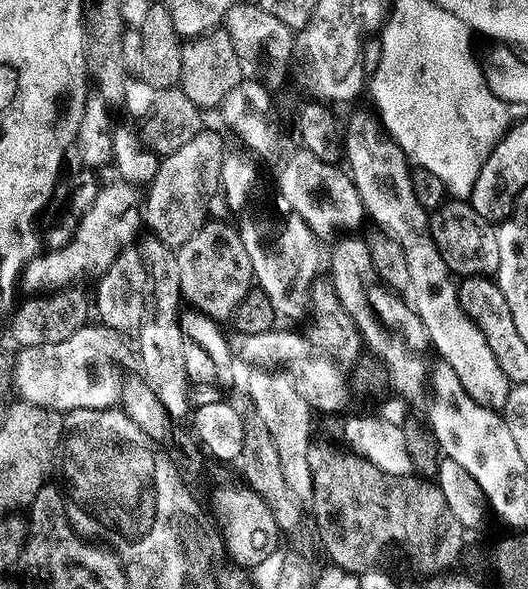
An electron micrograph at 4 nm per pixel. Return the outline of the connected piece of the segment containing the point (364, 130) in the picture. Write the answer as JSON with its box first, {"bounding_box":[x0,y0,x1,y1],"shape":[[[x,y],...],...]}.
{"bounding_box":[344,111,512,409],"shape":[[[367,111],[356,112],[344,125],[344,157],[350,161],[348,171],[366,215],[378,226],[375,228],[388,236],[404,253],[404,261],[408,263],[409,290],[414,291],[414,307],[418,310],[418,319],[431,345],[438,350],[437,358],[451,366],[452,373],[456,373],[464,393],[468,393],[472,401],[484,407],[502,409],[512,385],[508,377],[504,377],[500,365],[496,365],[496,357],[492,357],[492,349],[488,349],[484,333],[476,329],[458,304],[455,280],[437,251],[437,245],[433,243],[427,220],[410,219],[409,209],[402,204],[402,198],[408,195],[407,184],[412,179],[411,164],[394,140],[377,125],[371,112]]]}

